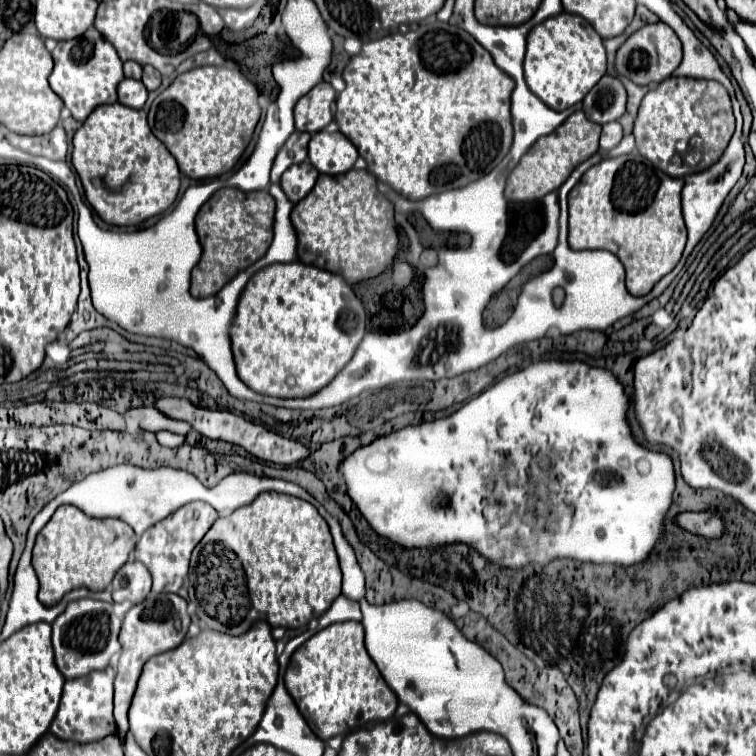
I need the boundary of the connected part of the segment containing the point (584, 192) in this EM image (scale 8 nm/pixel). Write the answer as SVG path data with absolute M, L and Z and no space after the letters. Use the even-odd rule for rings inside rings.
M639 153L601 159L581 177L581 181L569 193L569 247L611 251L625 267L627 291L631 295L649 293L653 289L653 283L657 283L657 279L667 275L677 265L685 247L687 229L681 215L681 189L683 179L665 175Z

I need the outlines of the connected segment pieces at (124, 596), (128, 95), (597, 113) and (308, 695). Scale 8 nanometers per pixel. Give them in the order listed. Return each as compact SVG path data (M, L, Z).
M127 561L113 579L113 601L131 601L141 603L151 591L151 579L147 567L137 561Z
M123 79L119 83L119 101L127 107L141 109L147 101L147 89L141 81L137 79Z
M605 75L583 99L583 111L593 123L617 121L625 113L627 93L621 81L613 75Z
M359 621L329 625L307 639L291 655L285 687L321 741L347 735L365 721L385 721L399 705L397 695L389 689L365 649L365 631Z

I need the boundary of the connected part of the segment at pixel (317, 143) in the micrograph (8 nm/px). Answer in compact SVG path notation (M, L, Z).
M317 131L309 141L309 161L311 165L325 175L345 173L353 167L359 153L355 145L343 133Z

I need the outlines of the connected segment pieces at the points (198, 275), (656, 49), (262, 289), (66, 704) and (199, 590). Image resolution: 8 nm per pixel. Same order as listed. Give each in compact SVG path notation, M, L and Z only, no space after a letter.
M225 187L211 195L211 199L199 209L195 217L195 229L203 253L201 261L195 265L191 273L193 297L215 295L227 281L233 279L233 275L247 269L251 263L255 263L265 255L273 239L273 213L275 213L275 201L271 197L271 211L269 211L267 191L245 193L239 189Z
M663 21L649 23L649 25L641 27L639 31L635 31L617 49L617 55L615 55L617 75L623 75L637 85L647 85L647 87L653 87L653 85L661 83L663 79L671 77L671 73L679 67L679 63L681 63L681 41Z
M301 261L267 265L245 285L231 325L237 375L263 395L313 395L349 363L365 325L365 309L341 275Z
M111 667L103 671L93 671L85 677L65 681L59 711L51 723L51 733L59 739L91 743L103 739L103 735L117 733L117 725L113 723L113 679L115 671Z
M261 493L249 507L219 517L191 553L189 601L195 603L197 617L209 629L227 635L243 635L255 621L267 621L271 627L303 627L325 613L339 593L341 569L329 525L309 501L299 497Z

